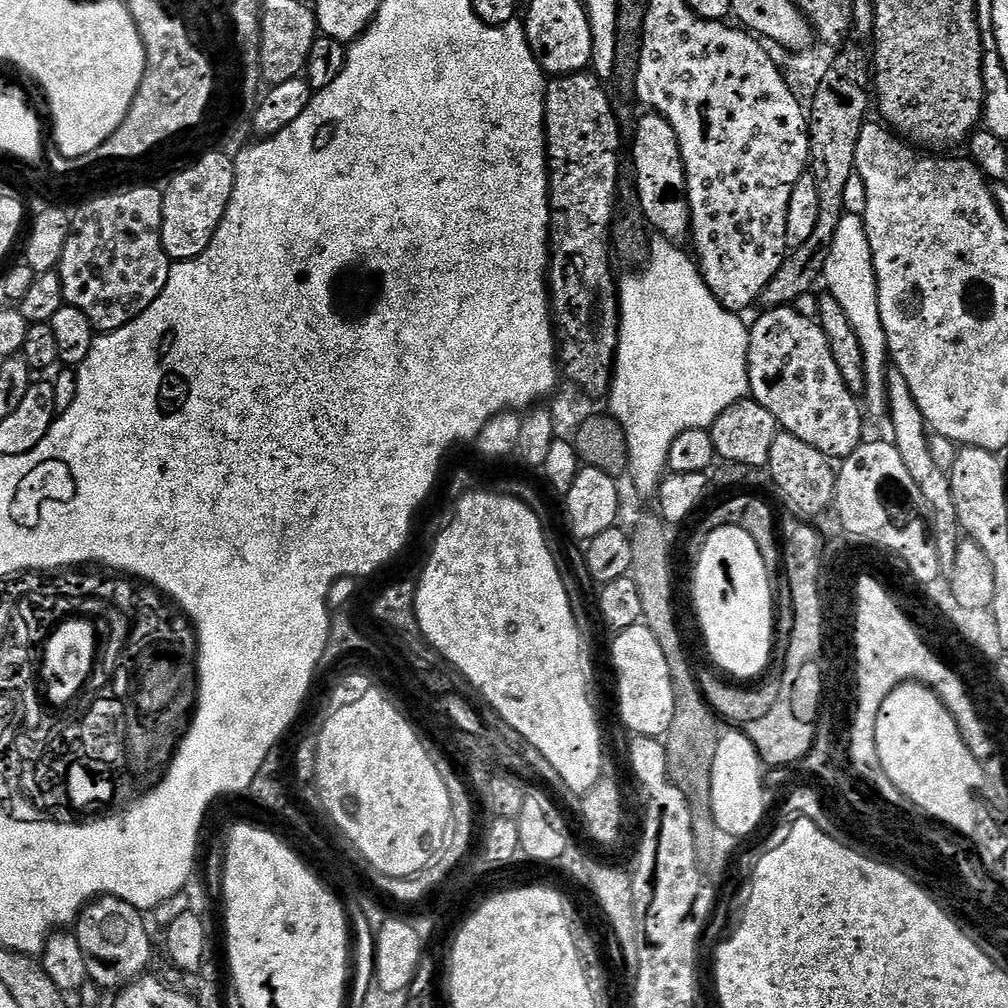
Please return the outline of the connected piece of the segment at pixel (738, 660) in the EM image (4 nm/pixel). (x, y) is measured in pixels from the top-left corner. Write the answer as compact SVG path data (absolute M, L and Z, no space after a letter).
M734 526L714 530L699 545L698 552L700 557L692 576L692 600L696 603L696 616L700 619L708 652L716 659L721 673L729 672L724 674L744 682L755 681L763 677L772 653L774 605L766 562L762 562L754 538Z

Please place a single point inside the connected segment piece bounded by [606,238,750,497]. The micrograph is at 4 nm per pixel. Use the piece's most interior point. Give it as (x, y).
(682, 358)

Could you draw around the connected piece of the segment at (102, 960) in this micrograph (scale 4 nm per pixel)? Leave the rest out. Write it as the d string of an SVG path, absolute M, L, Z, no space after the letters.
M101 896L87 904L76 917L74 935L78 946L82 946L82 958L86 958L88 979L94 981L101 990L122 989L147 973L154 947L148 937L148 928L140 916L143 916L141 909L130 906L125 900L119 900L116 896Z

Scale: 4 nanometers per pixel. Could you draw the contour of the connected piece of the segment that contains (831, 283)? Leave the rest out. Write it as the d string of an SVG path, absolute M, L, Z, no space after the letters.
M844 215L838 222L838 230L834 234L834 242L830 246L830 258L826 258L826 266L822 277L828 283L827 291L846 310L846 318L850 318L850 326L854 326L854 334L862 338L864 345L864 391L863 399L869 413L883 417L888 410L888 374L890 357L888 339L882 326L882 314L878 306L878 286L876 271L872 265L870 242L866 238L864 221L858 216Z

